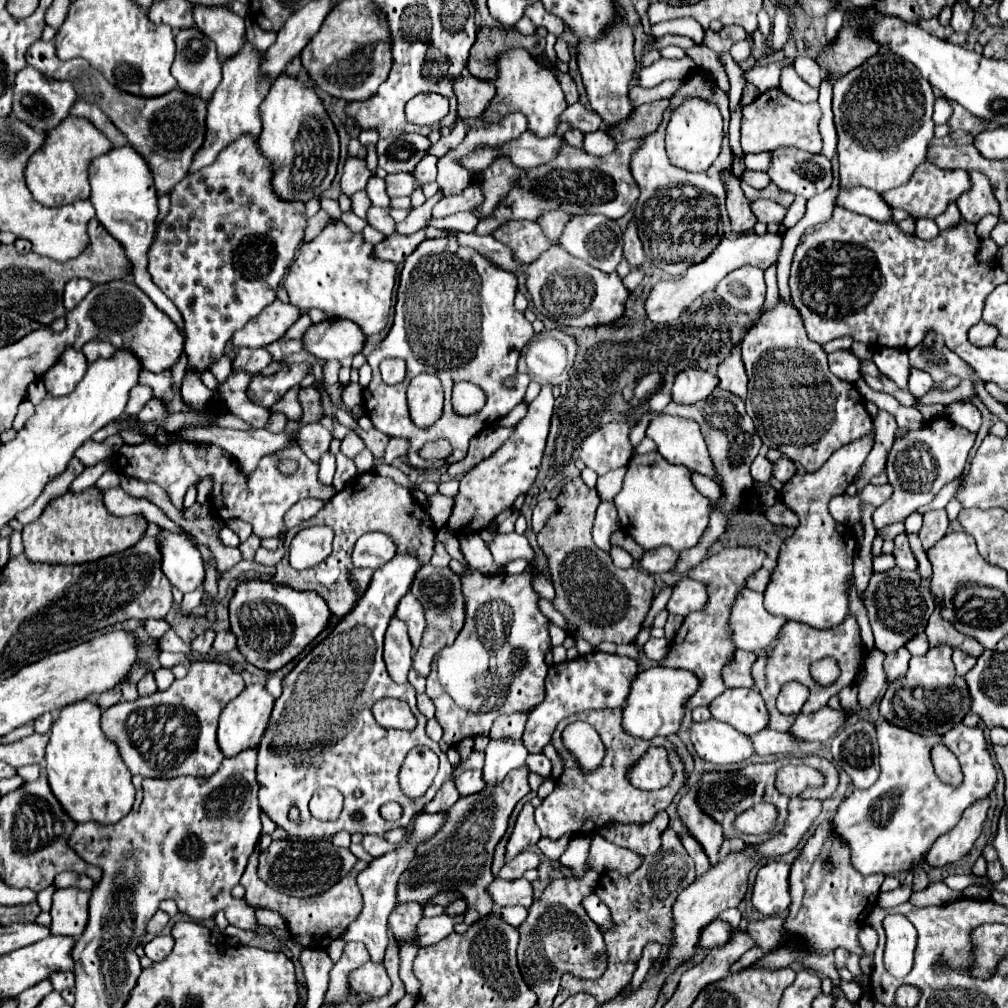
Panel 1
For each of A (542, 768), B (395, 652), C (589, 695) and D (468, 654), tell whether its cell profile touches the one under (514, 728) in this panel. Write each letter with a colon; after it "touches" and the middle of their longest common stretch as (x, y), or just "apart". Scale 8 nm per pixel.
A: apart
B: apart
C: touches (524, 725)
D: touches (505, 714)

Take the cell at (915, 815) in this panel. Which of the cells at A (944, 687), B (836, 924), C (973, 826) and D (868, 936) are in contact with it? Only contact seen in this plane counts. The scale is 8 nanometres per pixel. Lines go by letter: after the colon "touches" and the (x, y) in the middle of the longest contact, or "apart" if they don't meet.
A: touches (918, 733)
B: touches (850, 854)
C: touches (954, 827)
D: apart

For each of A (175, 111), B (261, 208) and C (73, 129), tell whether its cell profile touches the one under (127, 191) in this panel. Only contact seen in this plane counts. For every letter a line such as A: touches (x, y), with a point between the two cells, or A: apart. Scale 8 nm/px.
A: touches (149, 167)
B: touches (163, 292)
C: touches (89, 168)

